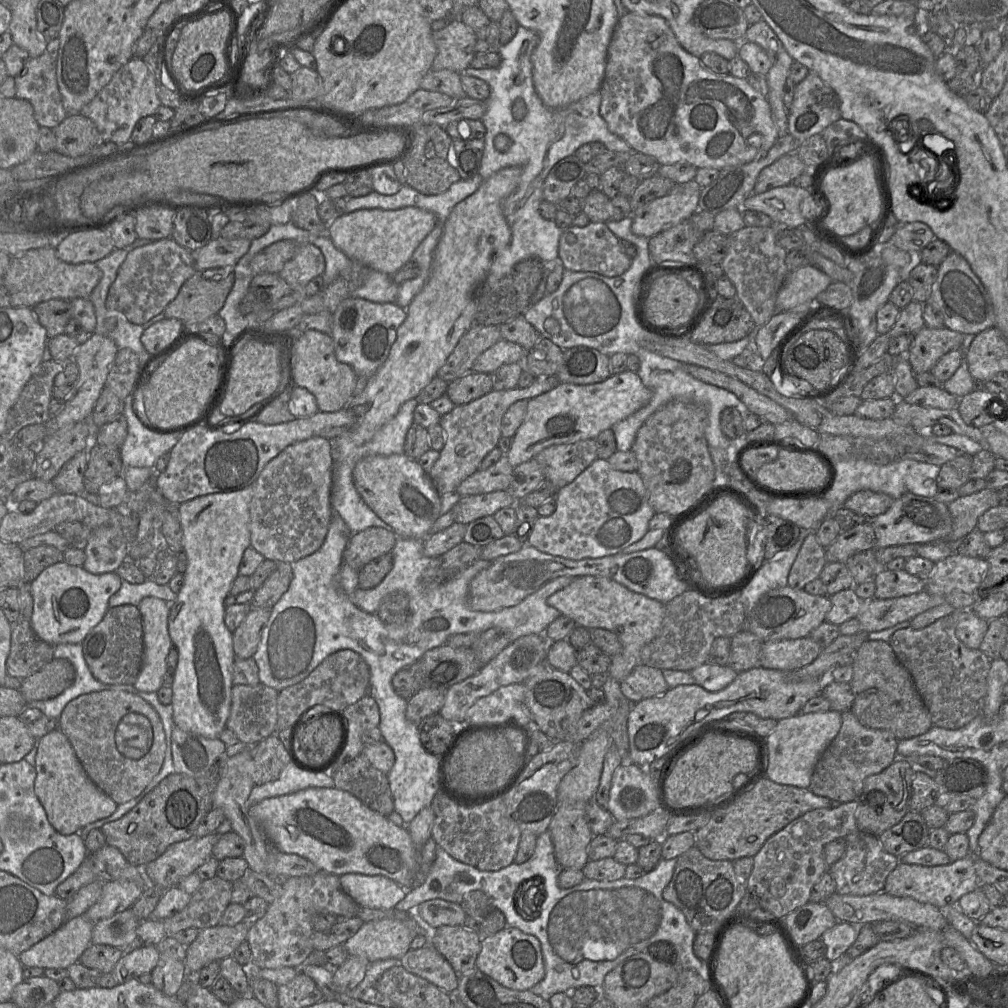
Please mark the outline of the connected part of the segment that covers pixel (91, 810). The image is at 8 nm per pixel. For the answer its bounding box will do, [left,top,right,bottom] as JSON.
[34,728,118,833]

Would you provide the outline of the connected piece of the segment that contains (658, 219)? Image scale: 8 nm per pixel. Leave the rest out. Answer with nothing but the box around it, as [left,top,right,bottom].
[631,179,701,238]

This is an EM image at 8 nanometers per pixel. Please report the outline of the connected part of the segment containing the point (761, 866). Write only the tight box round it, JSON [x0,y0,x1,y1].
[745,800,858,919]

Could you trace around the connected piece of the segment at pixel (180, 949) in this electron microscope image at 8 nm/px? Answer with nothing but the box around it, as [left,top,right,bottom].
[150,936,187,995]

